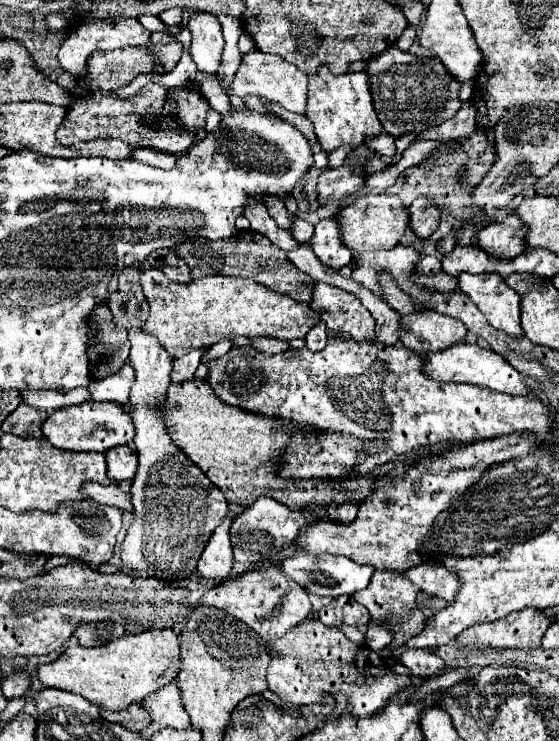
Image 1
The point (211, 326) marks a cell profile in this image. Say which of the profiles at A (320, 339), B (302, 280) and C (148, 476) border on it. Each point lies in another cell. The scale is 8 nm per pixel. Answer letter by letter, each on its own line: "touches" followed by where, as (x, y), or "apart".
A: touches (310, 328)
B: touches (257, 283)
C: touches (158, 343)

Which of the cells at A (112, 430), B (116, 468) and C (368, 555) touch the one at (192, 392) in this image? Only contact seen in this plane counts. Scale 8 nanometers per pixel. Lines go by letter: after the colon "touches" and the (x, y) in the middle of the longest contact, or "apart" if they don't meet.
A: apart
B: apart
C: touches (371, 493)

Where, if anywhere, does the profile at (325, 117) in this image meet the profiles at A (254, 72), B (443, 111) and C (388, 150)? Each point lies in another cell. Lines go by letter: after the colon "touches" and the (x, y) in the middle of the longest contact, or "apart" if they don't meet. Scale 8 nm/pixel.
A: touches (307, 94)
B: touches (372, 100)
C: touches (371, 137)

